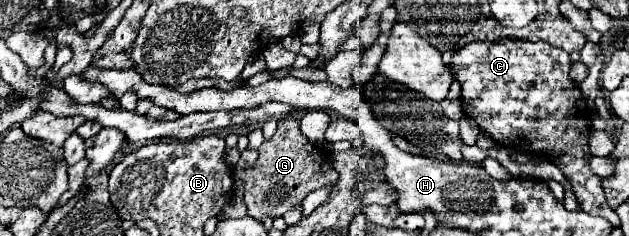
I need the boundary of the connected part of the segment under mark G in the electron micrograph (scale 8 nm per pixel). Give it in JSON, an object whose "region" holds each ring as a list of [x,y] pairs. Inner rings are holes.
{"region":[[[282,116],[278,120],[276,134],[258,148],[258,162],[252,170],[236,174],[244,182],[244,202],[248,206],[248,216],[260,220],[264,216],[278,218],[288,210],[296,208],[308,192],[322,186],[334,186],[338,182],[338,172],[332,166],[328,154],[322,148],[314,146],[298,128],[298,120]]]}

